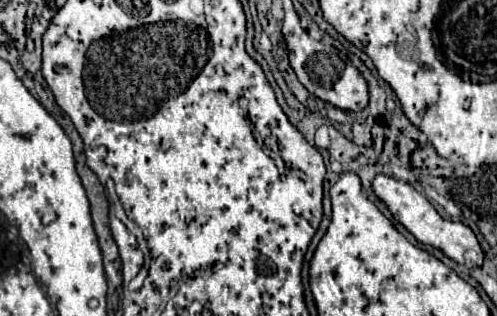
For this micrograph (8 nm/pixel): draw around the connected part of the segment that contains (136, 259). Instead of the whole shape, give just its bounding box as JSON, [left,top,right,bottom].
[109,214,145,290]

